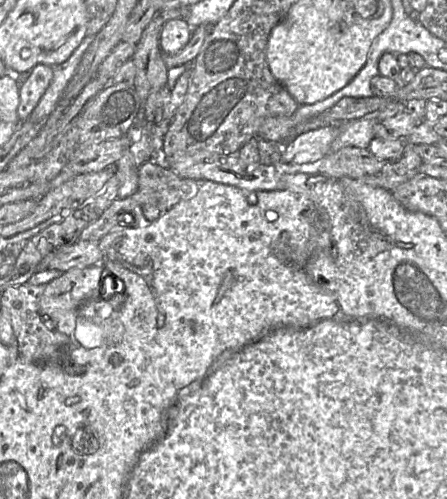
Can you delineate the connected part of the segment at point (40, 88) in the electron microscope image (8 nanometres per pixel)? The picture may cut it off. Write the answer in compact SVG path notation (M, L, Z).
M38 64L28 72L27 78L19 84L18 118L25 121L48 89L54 76L54 67Z

